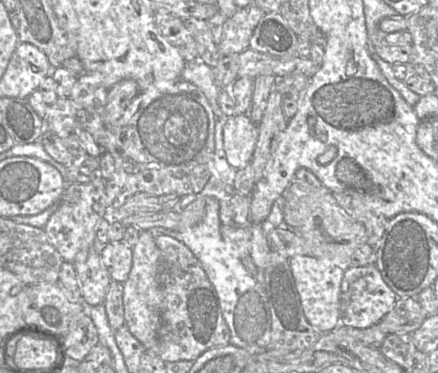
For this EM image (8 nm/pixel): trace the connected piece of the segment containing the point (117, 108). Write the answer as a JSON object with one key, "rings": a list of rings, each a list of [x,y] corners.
{"rings":[[[131,78],[123,79],[112,85],[107,91],[103,113],[104,125],[112,125],[117,121],[139,91],[137,82]]]}

